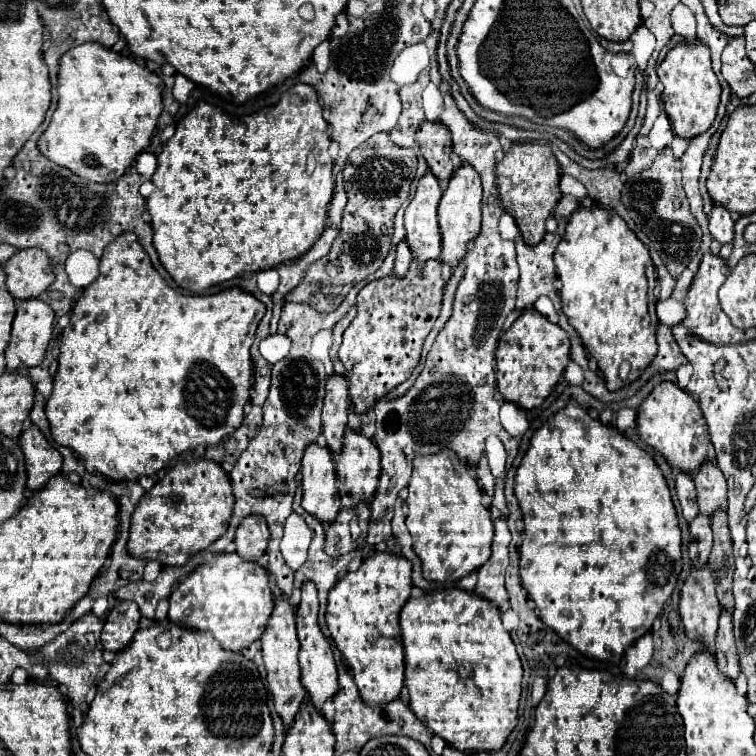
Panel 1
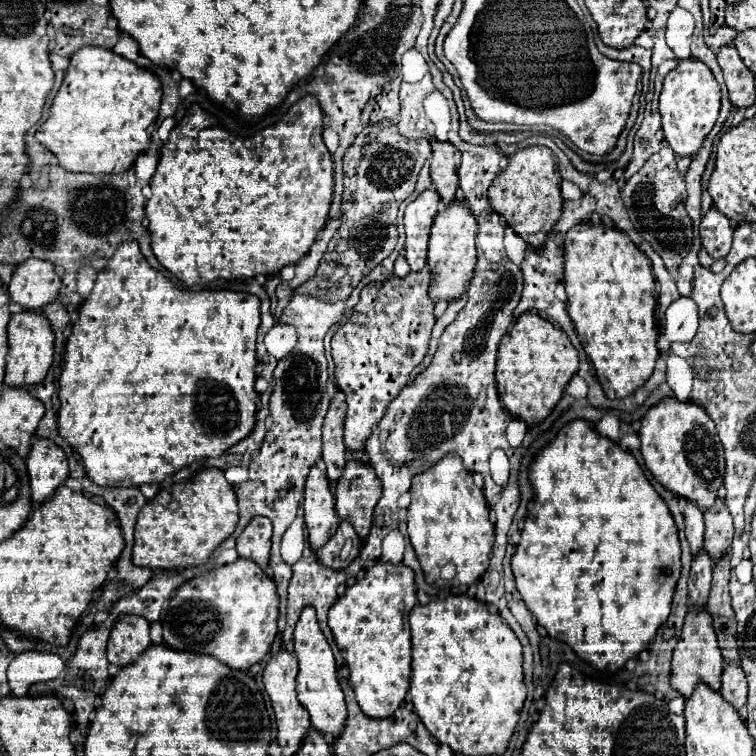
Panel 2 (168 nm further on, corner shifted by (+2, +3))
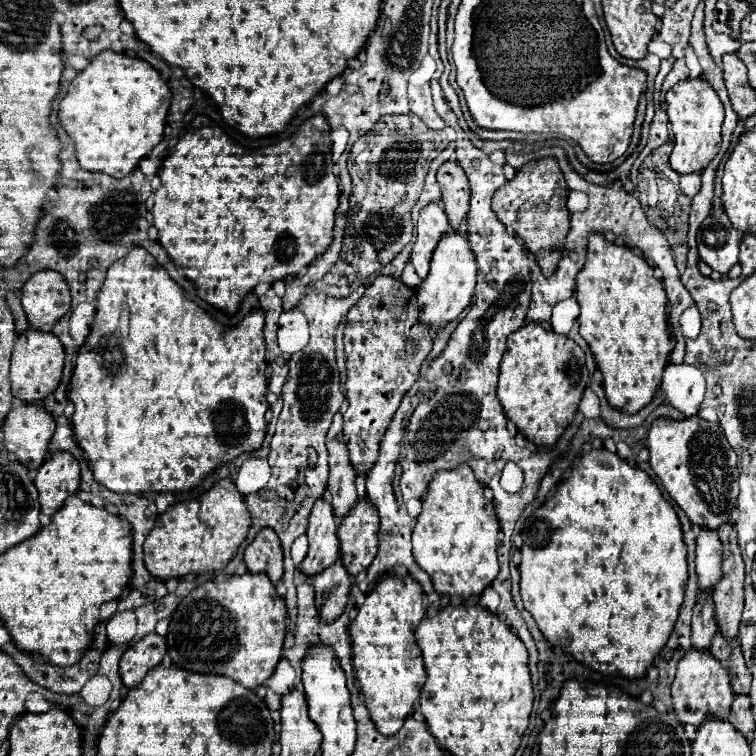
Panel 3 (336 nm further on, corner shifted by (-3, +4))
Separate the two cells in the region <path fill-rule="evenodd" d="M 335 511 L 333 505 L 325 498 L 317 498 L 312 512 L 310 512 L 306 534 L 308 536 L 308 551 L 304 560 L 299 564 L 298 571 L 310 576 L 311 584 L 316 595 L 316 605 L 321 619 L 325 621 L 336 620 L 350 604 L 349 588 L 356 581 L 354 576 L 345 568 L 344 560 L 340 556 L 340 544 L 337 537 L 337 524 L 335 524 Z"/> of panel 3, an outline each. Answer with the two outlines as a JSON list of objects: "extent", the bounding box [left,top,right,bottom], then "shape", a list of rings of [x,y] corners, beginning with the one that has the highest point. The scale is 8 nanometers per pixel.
[{"extent":[298,495,340,577],"shape":[[[322,495],[317,498],[310,512],[306,531],[308,551],[304,560],[299,564],[298,571],[312,577],[337,561],[340,555],[340,544],[335,517],[333,505]]]},{"extent":[310,555,356,620],"shape":[[[339,555],[334,564],[310,577],[316,595],[316,605],[321,619],[336,620],[350,604],[349,588],[356,581],[345,568],[344,560]]]}]

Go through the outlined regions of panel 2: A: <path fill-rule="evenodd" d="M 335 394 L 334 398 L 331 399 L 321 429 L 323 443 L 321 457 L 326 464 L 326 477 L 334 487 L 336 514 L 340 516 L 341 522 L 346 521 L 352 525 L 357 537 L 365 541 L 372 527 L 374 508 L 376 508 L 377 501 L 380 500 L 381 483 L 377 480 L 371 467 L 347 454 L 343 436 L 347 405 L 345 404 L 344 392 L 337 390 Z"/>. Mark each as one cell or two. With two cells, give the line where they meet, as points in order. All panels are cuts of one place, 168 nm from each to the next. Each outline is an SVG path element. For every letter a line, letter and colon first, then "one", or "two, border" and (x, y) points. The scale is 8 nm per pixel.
A: two, border (348, 456), (342, 474), (337, 482), (332, 485)

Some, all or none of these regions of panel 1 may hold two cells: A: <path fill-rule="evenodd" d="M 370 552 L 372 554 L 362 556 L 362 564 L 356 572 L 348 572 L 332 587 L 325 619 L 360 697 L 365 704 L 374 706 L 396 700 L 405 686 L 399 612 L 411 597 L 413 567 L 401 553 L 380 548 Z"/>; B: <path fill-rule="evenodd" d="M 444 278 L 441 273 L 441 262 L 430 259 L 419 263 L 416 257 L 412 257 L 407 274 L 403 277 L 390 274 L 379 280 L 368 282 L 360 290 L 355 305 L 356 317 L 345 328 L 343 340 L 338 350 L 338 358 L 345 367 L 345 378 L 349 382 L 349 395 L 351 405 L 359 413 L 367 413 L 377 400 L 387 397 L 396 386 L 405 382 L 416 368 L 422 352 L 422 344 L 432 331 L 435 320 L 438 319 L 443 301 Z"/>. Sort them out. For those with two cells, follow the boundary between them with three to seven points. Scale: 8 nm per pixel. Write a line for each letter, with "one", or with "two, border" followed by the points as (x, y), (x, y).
A: one
B: one

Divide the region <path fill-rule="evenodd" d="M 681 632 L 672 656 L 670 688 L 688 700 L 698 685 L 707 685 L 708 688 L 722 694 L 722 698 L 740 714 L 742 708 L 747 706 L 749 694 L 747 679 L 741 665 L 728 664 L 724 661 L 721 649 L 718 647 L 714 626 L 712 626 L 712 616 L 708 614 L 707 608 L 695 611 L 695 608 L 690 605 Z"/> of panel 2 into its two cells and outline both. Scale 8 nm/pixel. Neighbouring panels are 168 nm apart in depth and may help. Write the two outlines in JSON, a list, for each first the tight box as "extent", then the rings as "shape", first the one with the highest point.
[{"extent":[669,605,725,700],"shape":[[[690,605],[681,632],[672,656],[671,674],[669,675],[670,688],[686,700],[691,697],[692,692],[700,684],[707,685],[713,691],[719,692],[725,661],[721,649],[718,647],[716,633],[712,626],[712,616],[708,614],[707,608],[695,611],[695,608]]]},{"extent":[719,662,749,714],"shape":[[[725,662],[719,693],[722,694],[722,698],[728,701],[729,705],[732,705],[732,708],[738,714],[740,714],[742,708],[747,706],[749,690],[747,679],[743,669],[741,669],[741,665]]]}]

